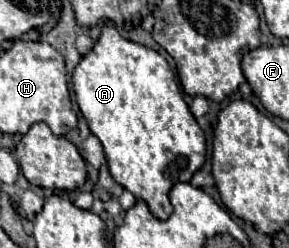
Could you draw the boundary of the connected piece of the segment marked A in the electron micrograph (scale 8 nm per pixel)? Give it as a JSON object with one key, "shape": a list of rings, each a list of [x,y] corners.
{"shape":[[[105,25],[95,47],[81,57],[71,81],[79,109],[87,119],[91,133],[105,149],[111,177],[137,199],[143,199],[157,219],[165,221],[173,211],[173,207],[167,205],[171,187],[175,183],[189,183],[205,161],[205,135],[183,101],[165,57],[145,45],[123,39],[115,27]]]}

